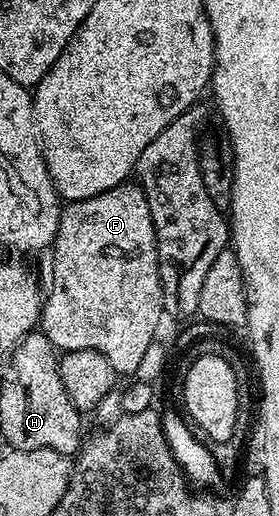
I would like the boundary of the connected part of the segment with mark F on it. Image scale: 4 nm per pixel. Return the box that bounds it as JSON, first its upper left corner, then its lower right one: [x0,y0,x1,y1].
[39,181,165,376]

